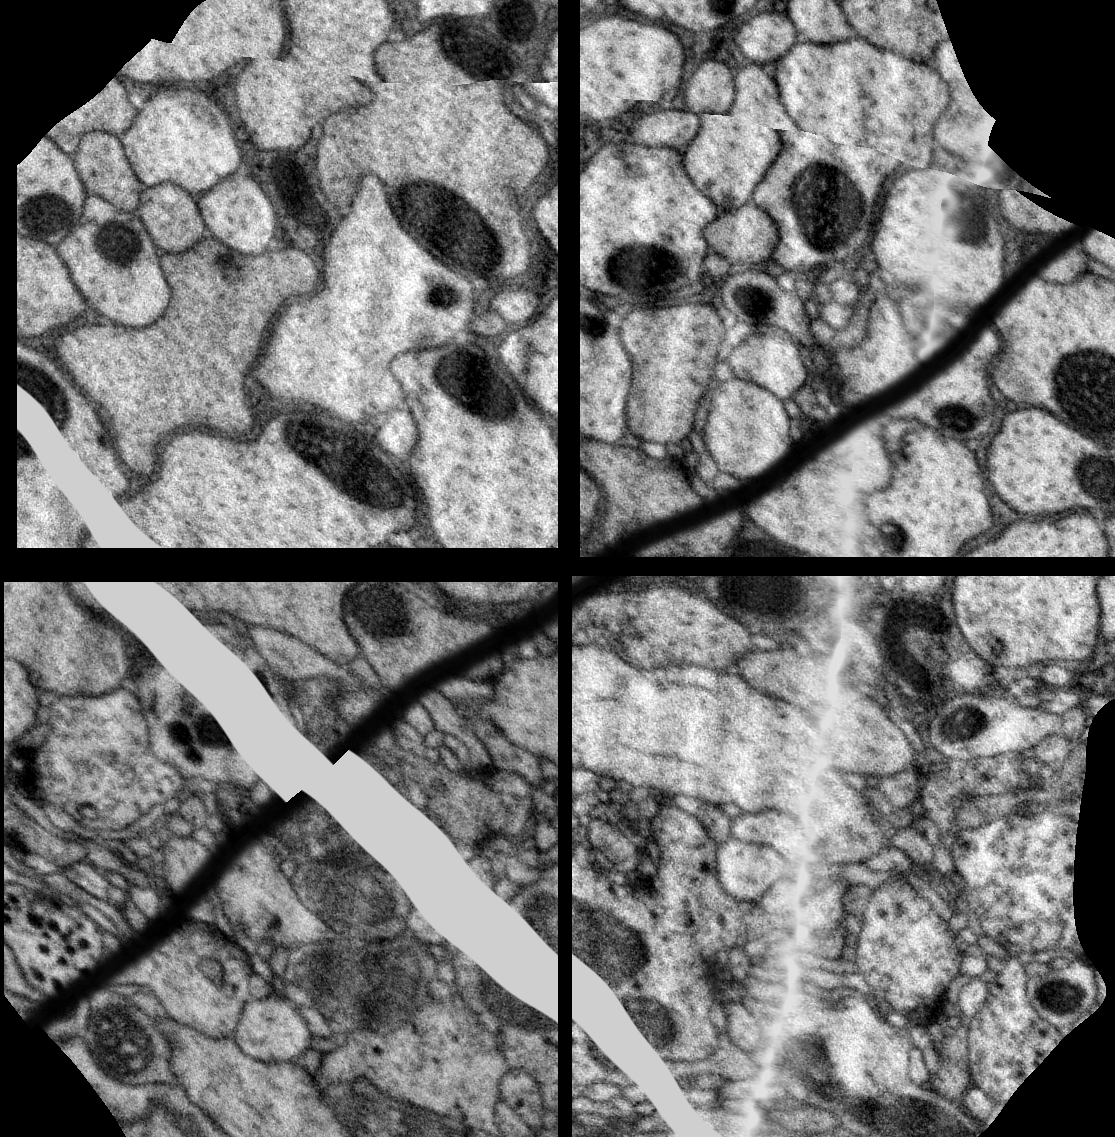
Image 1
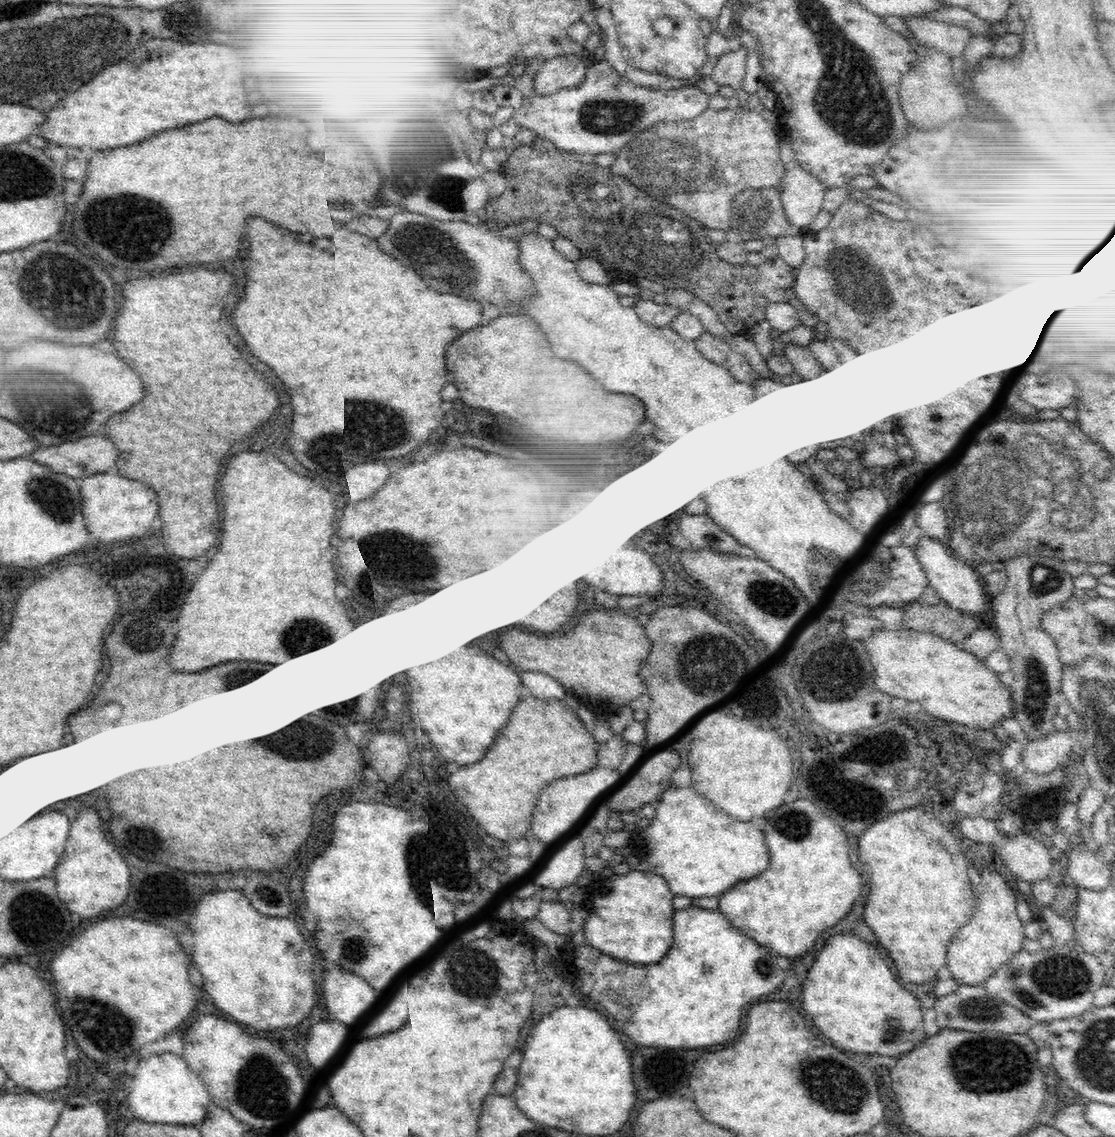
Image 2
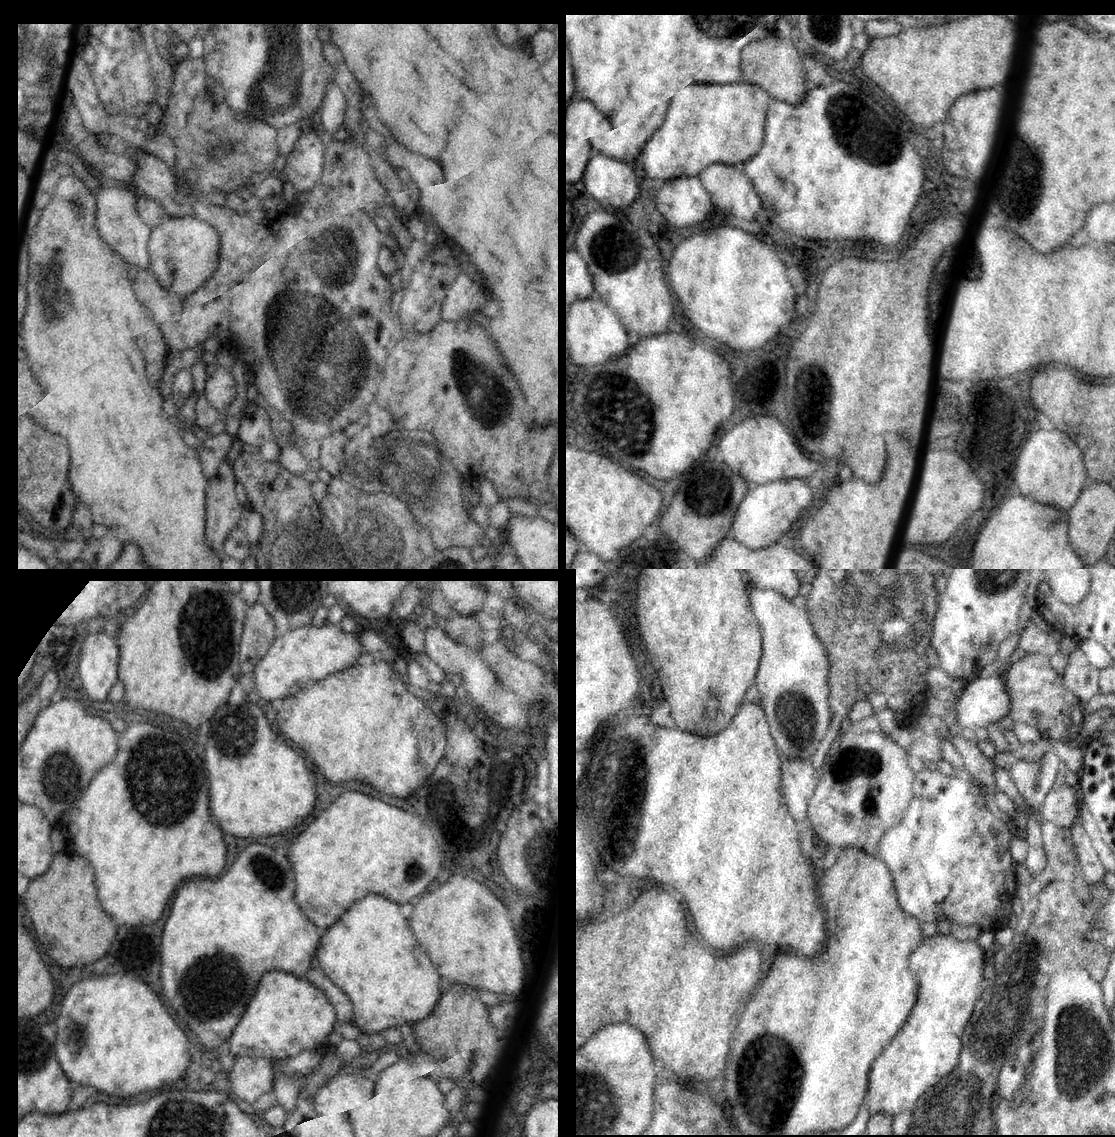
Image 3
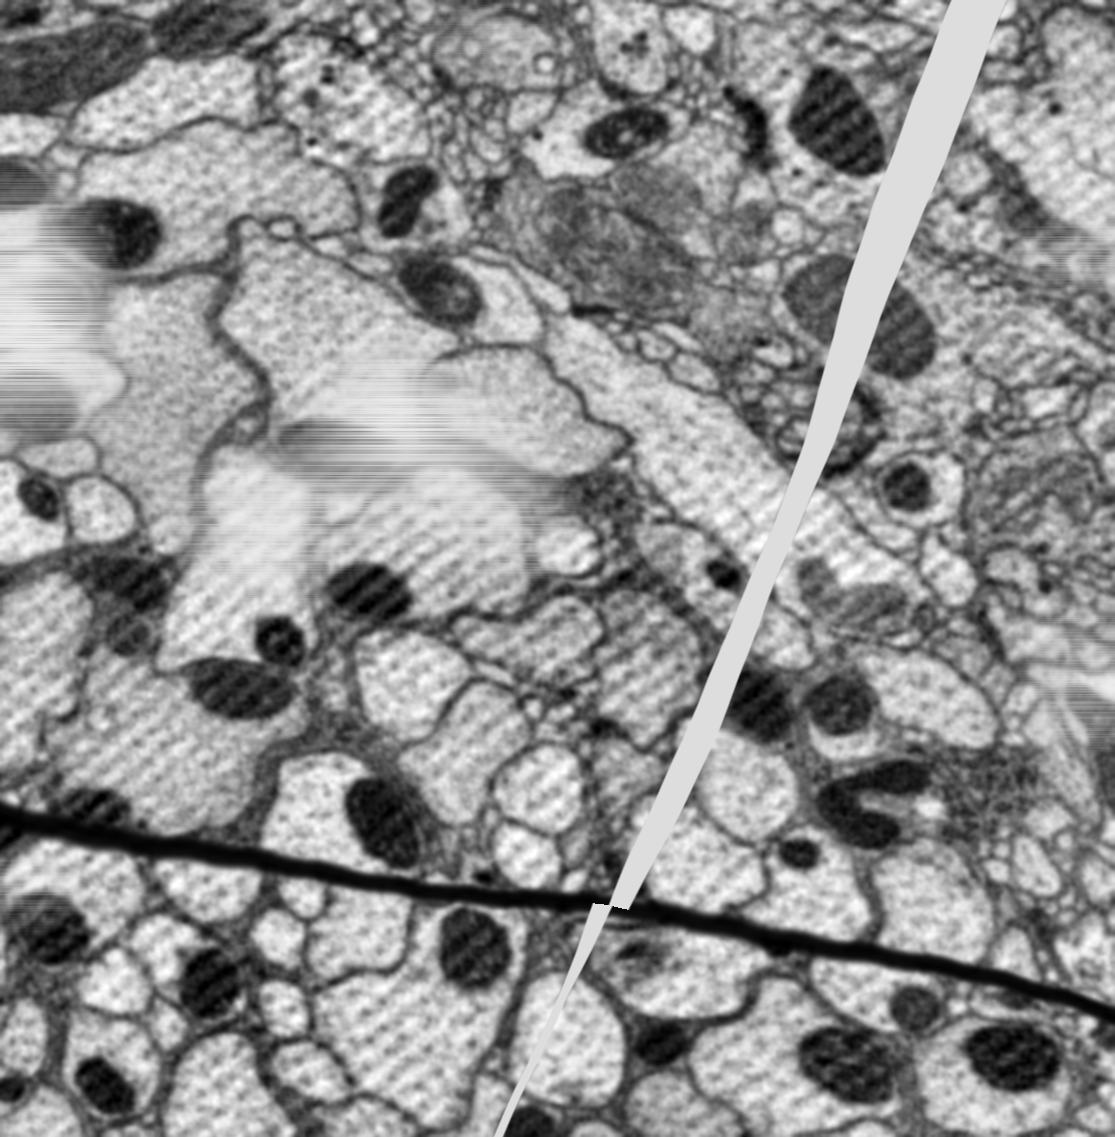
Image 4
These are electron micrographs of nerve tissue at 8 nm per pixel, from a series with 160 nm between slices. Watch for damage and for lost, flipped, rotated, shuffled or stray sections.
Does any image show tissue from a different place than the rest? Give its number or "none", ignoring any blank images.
none

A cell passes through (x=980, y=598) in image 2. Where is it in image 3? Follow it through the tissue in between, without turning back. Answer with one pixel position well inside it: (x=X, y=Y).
(x=119, y=225)

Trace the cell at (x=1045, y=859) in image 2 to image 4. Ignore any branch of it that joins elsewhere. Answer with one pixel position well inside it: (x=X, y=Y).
(x=1033, y=869)

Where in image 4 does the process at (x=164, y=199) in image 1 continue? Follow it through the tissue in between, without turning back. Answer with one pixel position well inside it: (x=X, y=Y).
(x=69, y=457)

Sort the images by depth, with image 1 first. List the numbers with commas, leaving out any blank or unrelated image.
1, 3, 4, 2

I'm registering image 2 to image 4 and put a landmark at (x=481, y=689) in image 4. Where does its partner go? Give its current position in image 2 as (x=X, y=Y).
(x=527, y=707)

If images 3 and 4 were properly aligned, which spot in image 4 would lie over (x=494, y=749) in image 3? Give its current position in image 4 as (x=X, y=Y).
(x=930, y=785)

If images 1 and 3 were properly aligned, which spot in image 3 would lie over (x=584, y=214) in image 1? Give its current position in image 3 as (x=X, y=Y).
(x=863, y=217)

